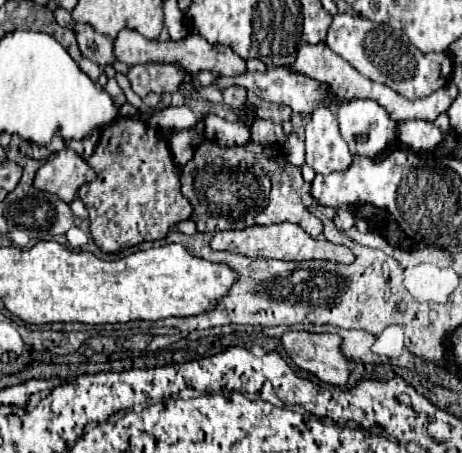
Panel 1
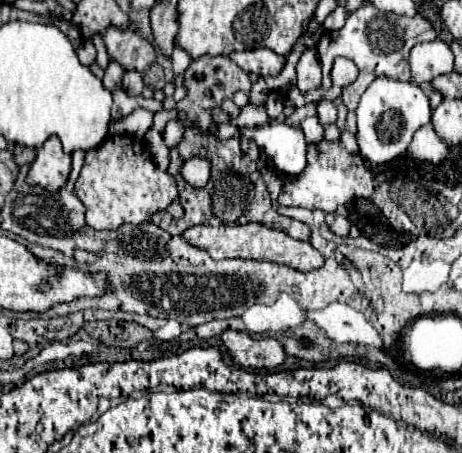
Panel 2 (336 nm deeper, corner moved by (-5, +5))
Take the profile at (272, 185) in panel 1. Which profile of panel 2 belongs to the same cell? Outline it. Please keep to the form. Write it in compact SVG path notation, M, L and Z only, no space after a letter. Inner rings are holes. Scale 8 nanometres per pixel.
M185 129L183 139L179 145L175 145L171 149L171 163L167 173L171 173L177 181L177 189L179 189L179 201L185 209L185 215L175 219L171 215L163 215L153 213L151 221L155 225L159 225L161 229L165 229L171 235L181 235L185 229L193 227L193 225L233 225L233 223L261 223L269 229L281 229L285 231L289 237L299 239L299 241L309 241L311 237L311 229L307 225L303 225L301 221L289 219L279 215L273 207L271 207L271 199L269 199L269 191L261 179L261 173L255 165L255 161L251 161L239 147L237 141L221 141L215 135L207 135L207 137L197 137L195 129ZM189 157L207 157L213 165L211 169L211 179L205 185L203 191L197 189L181 189L181 175L179 169L183 165L183 161L187 161Z

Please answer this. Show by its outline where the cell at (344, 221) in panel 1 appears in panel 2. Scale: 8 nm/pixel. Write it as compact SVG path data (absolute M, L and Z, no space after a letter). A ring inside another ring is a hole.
M329 213L329 215L325 215L325 223L327 223L327 227L329 227L335 235L339 235L339 237L345 237L345 235L349 233L349 221L347 221L347 217L343 217L343 215L339 215L339 213Z

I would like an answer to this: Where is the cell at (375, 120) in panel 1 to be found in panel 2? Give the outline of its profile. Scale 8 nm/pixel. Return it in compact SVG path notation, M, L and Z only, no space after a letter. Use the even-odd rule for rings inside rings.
M375 77L367 91L361 95L357 113L357 145L359 153L371 163L387 163L405 155L413 133L431 121L431 103L427 93L411 81L397 81L389 77Z

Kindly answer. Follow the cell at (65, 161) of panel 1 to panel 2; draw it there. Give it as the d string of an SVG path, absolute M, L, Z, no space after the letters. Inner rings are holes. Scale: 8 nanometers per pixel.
M49 137L39 149L37 157L27 173L29 185L41 185L47 191L59 191L69 177L71 155L67 155L57 137Z

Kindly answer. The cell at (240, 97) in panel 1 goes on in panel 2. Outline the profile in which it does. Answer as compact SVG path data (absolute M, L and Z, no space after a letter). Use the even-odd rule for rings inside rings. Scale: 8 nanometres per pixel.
M203 55L191 61L191 65L185 69L185 89L187 97L183 97L177 103L177 121L183 127L193 127L199 133L209 135L213 133L213 129L209 129L209 119L213 119L213 109L221 107L223 99L233 99L237 91L249 91L251 77L241 67L237 67L229 57Z

